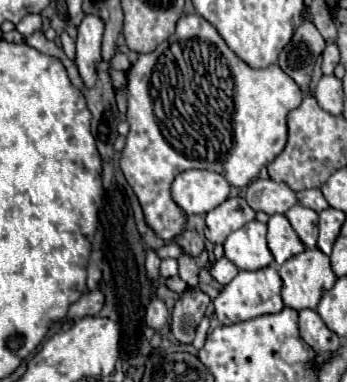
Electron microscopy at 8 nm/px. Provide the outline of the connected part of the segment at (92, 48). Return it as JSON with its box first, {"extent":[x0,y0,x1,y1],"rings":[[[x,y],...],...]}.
{"extent":[75,16,103,88],"rings":[[[85,16],[79,24],[75,64],[85,88],[93,88],[97,82],[97,64],[101,60],[101,36],[103,22],[97,16]]]}

